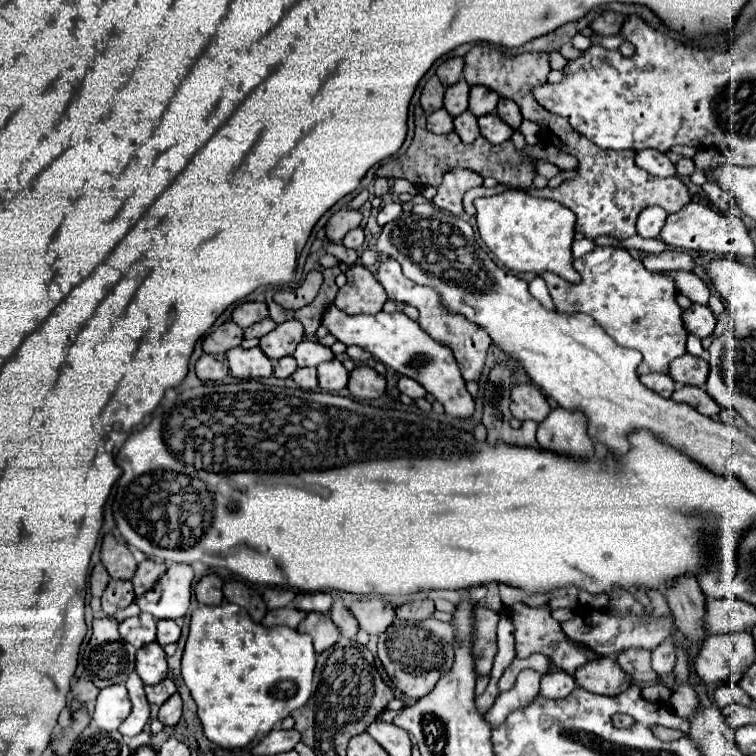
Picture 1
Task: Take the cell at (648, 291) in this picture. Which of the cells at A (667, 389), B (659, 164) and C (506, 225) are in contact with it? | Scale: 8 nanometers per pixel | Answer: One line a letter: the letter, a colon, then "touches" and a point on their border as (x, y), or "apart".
A: touches (652, 372)
B: apart
C: touches (564, 278)

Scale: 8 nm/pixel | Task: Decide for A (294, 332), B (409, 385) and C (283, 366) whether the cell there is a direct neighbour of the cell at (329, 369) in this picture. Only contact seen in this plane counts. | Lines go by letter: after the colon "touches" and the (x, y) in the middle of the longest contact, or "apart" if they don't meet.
A: apart
B: apart
C: apart

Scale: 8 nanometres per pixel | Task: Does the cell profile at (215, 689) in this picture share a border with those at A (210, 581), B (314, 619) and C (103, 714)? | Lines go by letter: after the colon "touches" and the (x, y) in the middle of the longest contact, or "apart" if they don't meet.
A: touches (210, 605)
B: touches (309, 638)
C: apart

